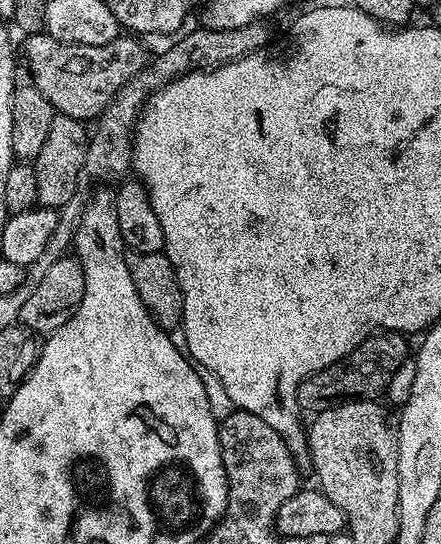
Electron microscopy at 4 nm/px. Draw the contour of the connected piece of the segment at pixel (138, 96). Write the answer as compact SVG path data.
M257 20L235 30L214 31L197 28L191 34L183 33L171 50L166 50L158 59L151 61L134 79L114 97L113 102L93 123L92 133L86 147L85 177L118 178L122 180L131 173L134 157L134 127L144 104L149 103L151 94L163 89L167 84L181 79L182 75L201 71L203 68L224 66L238 58L253 55L267 44L265 21Z

